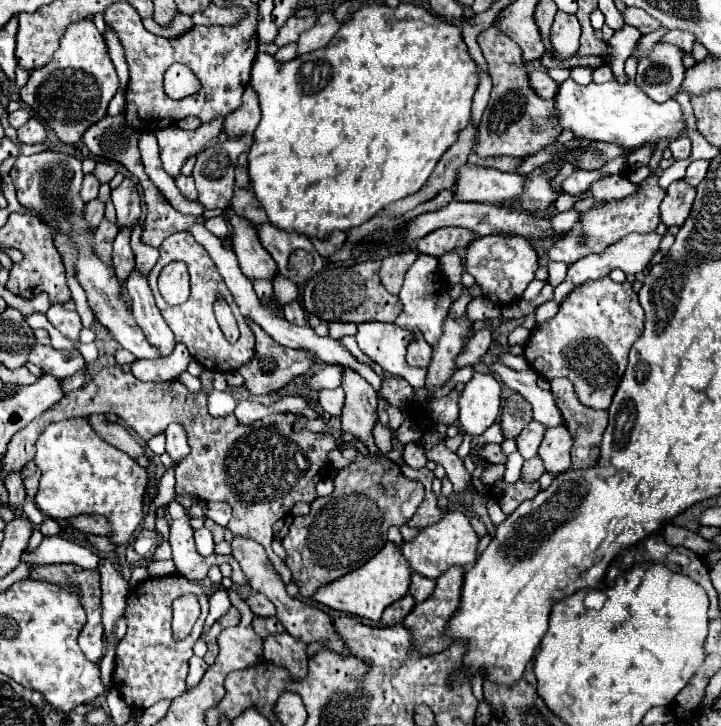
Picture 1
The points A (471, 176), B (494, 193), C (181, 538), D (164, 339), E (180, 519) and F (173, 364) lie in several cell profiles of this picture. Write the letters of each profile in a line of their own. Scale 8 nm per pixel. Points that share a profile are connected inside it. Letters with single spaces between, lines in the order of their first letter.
A B
C E
D
F

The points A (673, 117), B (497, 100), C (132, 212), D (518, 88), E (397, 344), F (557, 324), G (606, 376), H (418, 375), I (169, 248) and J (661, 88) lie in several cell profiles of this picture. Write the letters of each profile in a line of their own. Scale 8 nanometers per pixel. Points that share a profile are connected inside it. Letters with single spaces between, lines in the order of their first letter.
A
B D
C
E H
F G
I
J

